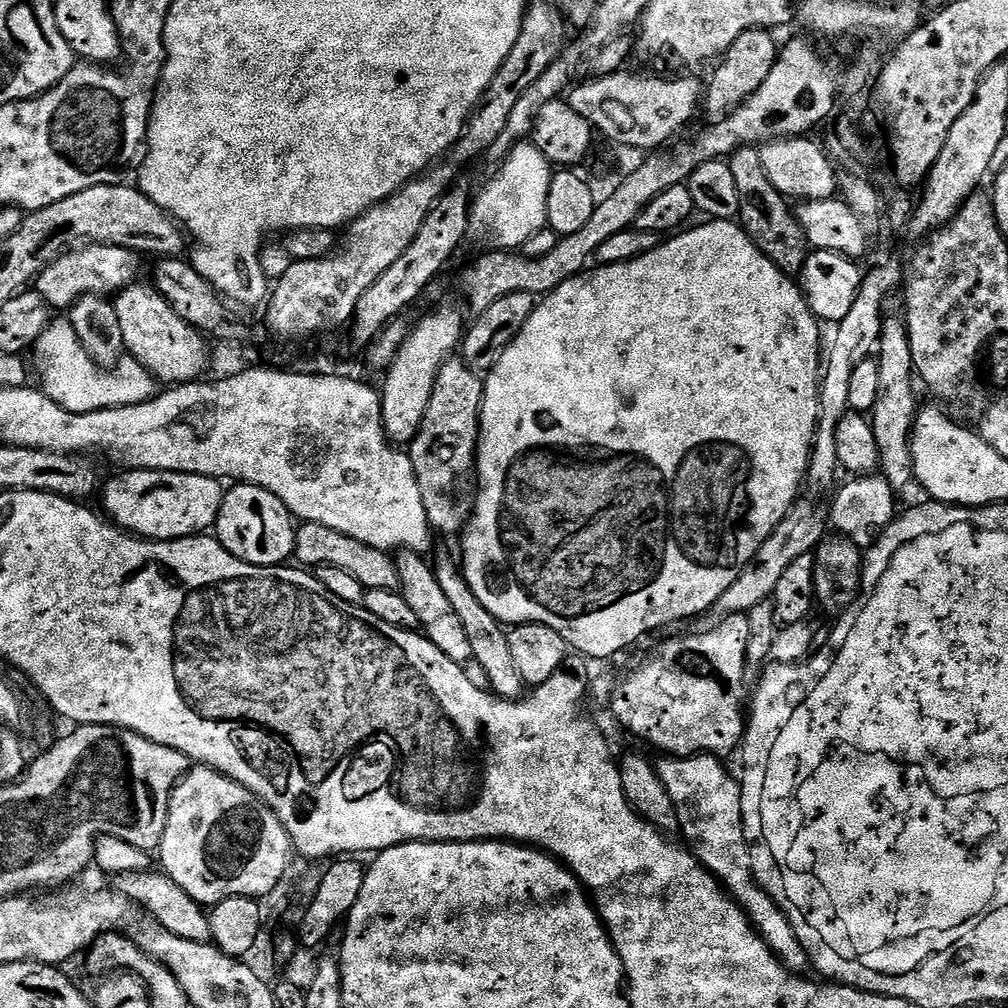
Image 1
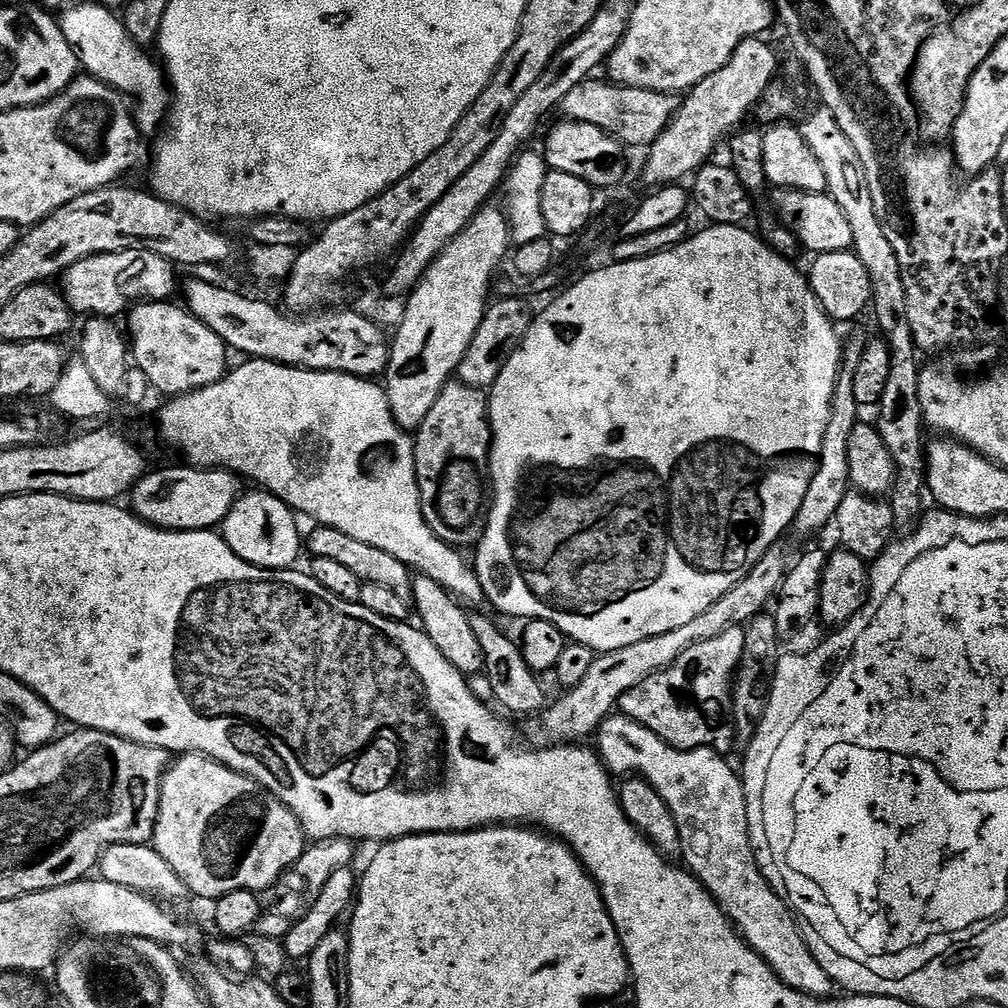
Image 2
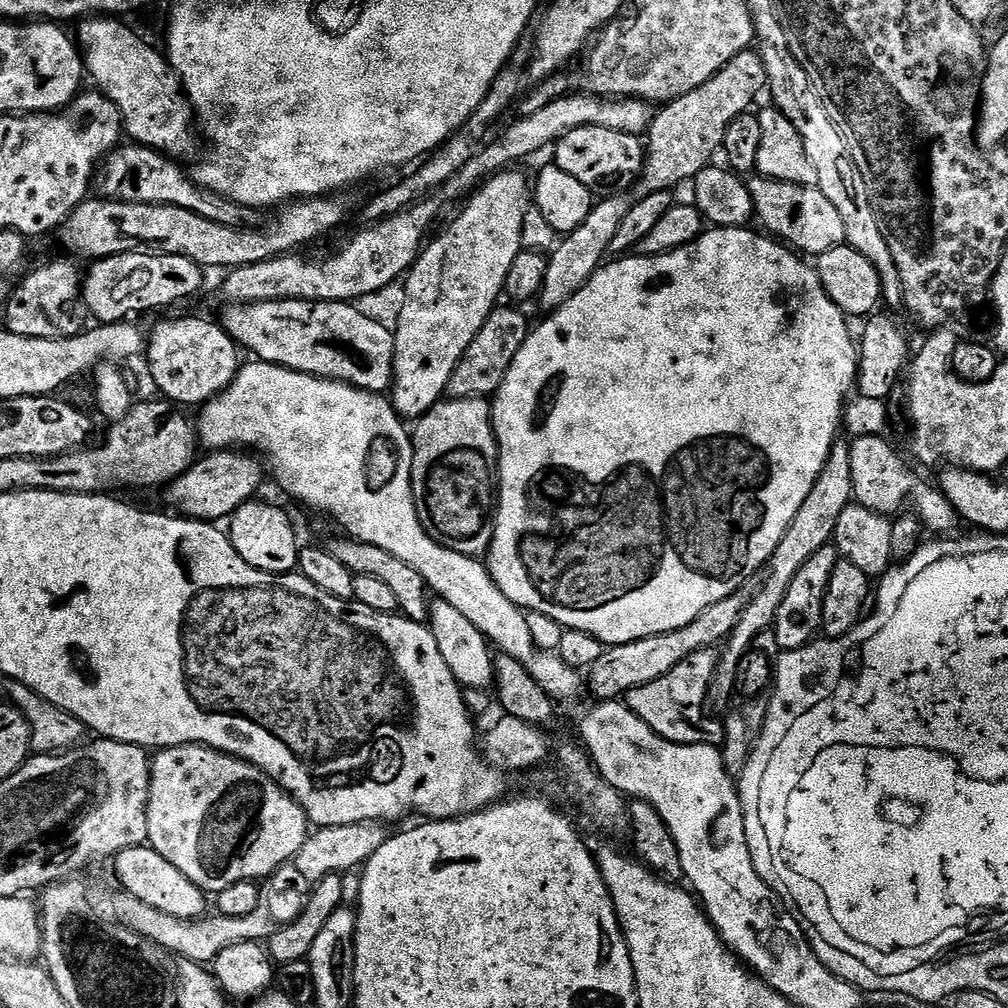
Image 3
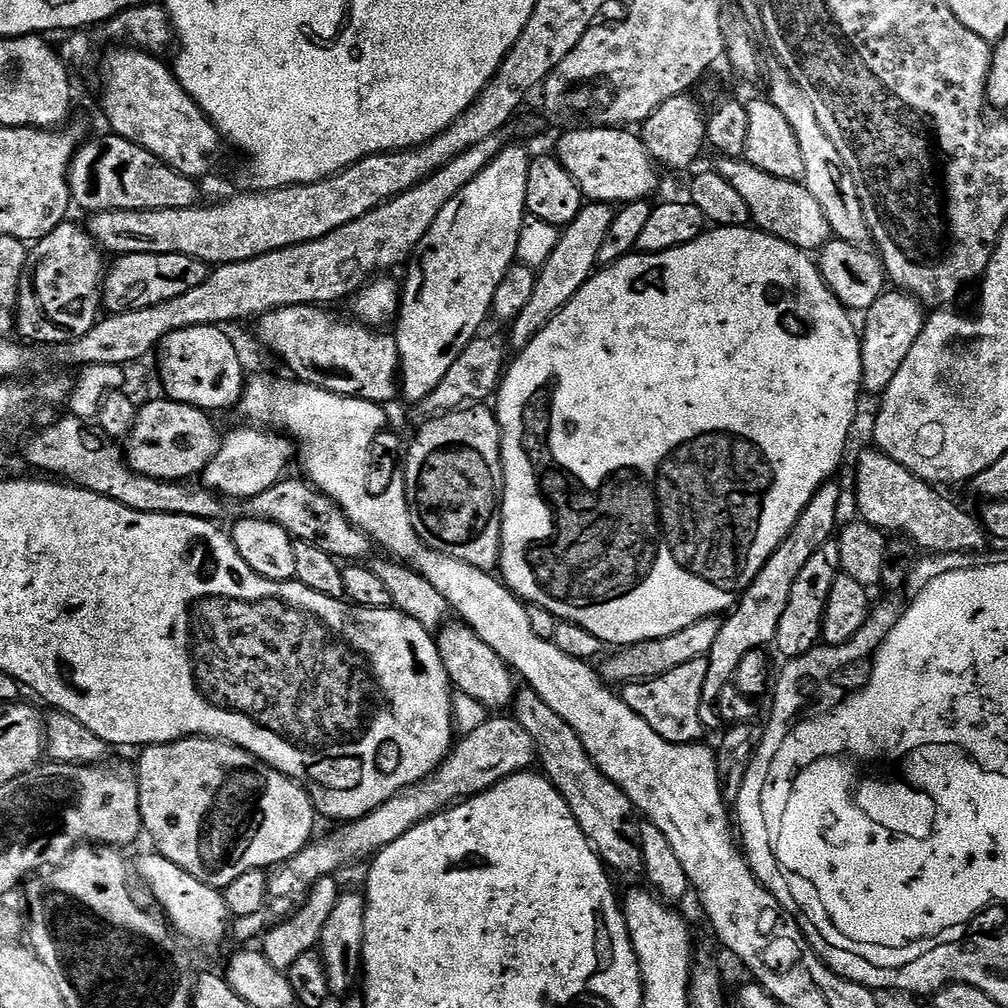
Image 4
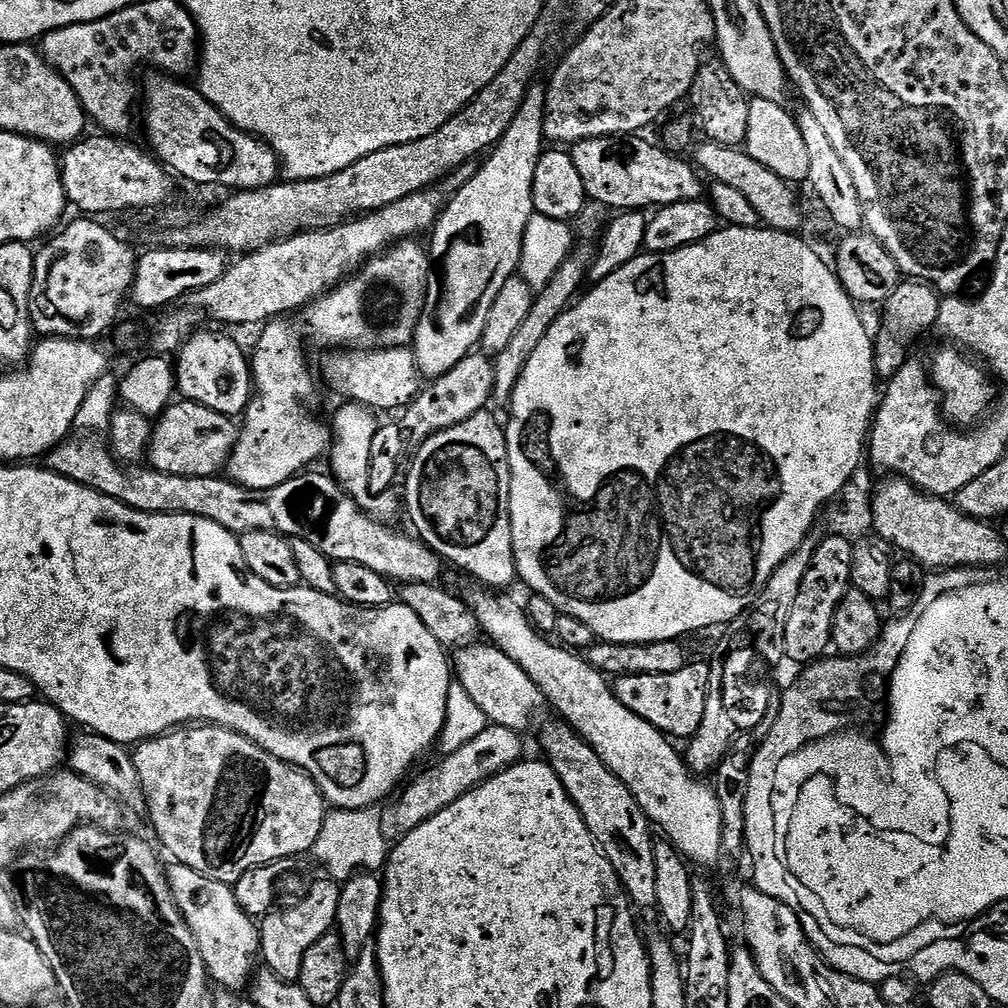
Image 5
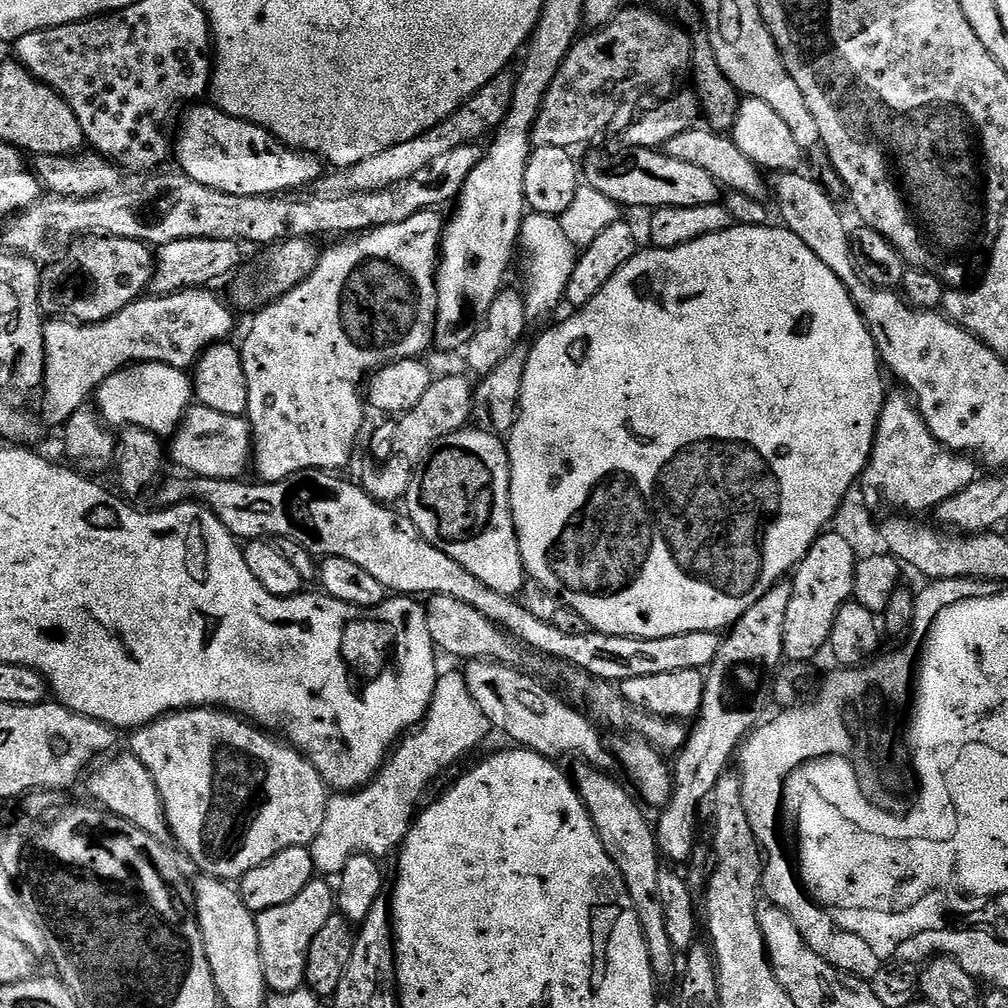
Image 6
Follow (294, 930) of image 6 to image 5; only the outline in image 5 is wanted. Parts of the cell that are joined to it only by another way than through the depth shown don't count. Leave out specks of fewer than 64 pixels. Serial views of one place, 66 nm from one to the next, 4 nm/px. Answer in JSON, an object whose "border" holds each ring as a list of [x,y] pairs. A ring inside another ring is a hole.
{"border":[[[321,878],[308,888],[308,893],[297,904],[289,908],[273,910],[259,921],[260,956],[265,960],[267,971],[273,972],[280,980],[299,981],[302,970],[302,954],[322,938],[322,934],[333,931],[338,914],[340,884],[337,881]]]}

